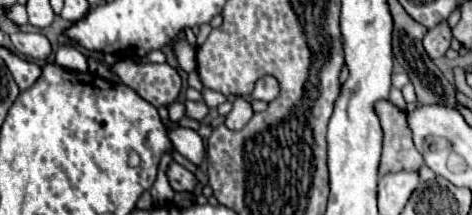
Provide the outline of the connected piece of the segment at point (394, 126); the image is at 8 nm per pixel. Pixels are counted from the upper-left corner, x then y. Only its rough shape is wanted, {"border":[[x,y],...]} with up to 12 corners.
{"border":[[379,101],[385,133],[379,173],[419,169],[405,111]]}

